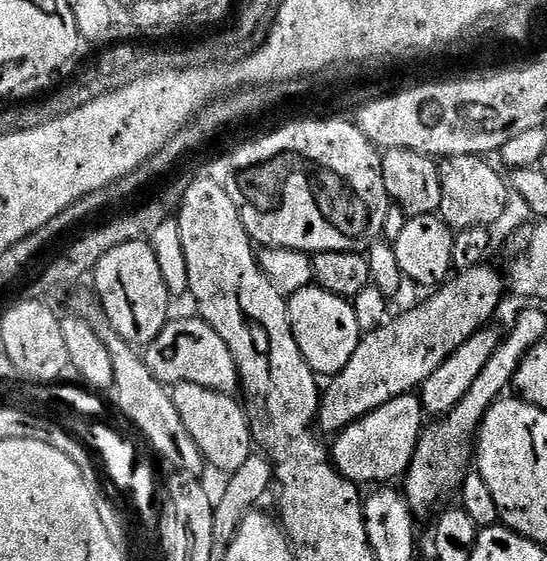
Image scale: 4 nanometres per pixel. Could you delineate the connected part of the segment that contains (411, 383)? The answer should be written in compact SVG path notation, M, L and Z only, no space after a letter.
M492 264L475 266L469 270L459 271L451 280L443 283L435 291L433 298L425 300L421 306L416 306L413 310L408 310L405 314L393 317L384 323L374 332L364 334L360 339L358 348L354 356L350 356L350 364L342 368L331 379L332 382L323 391L320 400L319 421L324 421L323 433L335 436L340 431L345 430L351 422L357 422L359 418L365 418L371 410L377 410L382 404L394 400L403 394L413 393L417 388L423 387L424 382L439 366L449 358L470 335L477 330L487 327L488 322L496 314L496 309L500 306L500 301L506 294L506 282L496 275L496 270Z

